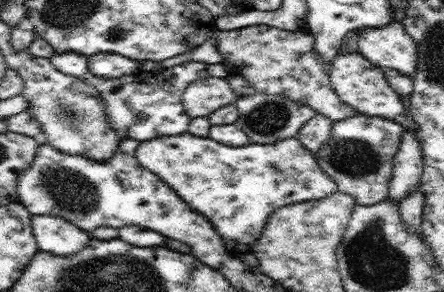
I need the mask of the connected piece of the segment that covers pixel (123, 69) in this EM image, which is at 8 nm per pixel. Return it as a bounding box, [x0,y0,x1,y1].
[88,53,141,79]

